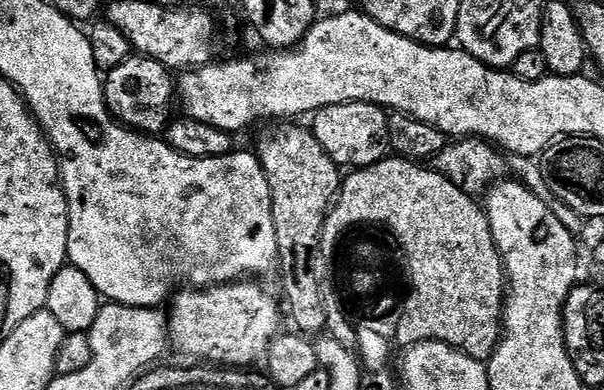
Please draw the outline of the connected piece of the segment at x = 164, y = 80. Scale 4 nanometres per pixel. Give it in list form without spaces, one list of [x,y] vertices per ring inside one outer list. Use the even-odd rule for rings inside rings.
[[[143,56],[127,58],[118,64],[118,68],[107,71],[103,83],[109,112],[129,128],[148,128],[144,126],[156,126],[160,118],[168,120],[173,117],[174,74],[158,60]]]

